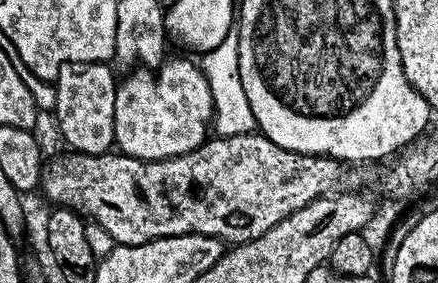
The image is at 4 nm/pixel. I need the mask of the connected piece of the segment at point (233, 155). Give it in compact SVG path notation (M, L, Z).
M261 133L210 137L192 153L181 155L175 159L157 159L155 163L146 163L143 159L128 157L121 153L107 153L105 155L66 154L70 155L62 155L59 159L52 160L51 163L49 160L49 162L43 166L40 191L43 191L43 193L51 199L51 204L60 207L69 207L70 210L81 213L87 220L93 221L96 225L100 225L100 229L112 233L115 244L123 247L144 245L145 243L152 242L153 239L163 239L164 237L172 237L173 235L211 235L230 245L247 243L250 239L255 239L264 233L268 233L268 229L272 229L272 225L284 221L292 213L304 209L304 205L308 205L312 201L322 198L323 195L337 192L339 188L343 186L341 183L346 179L345 169L347 170L337 159L331 159L324 155L301 155L295 151L289 151L280 145L276 145L271 139L267 139L266 136Z

